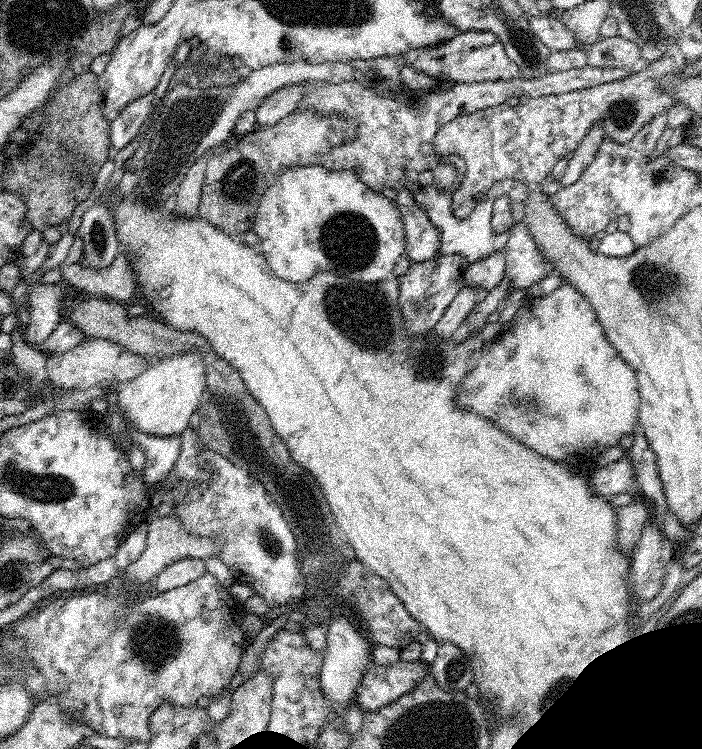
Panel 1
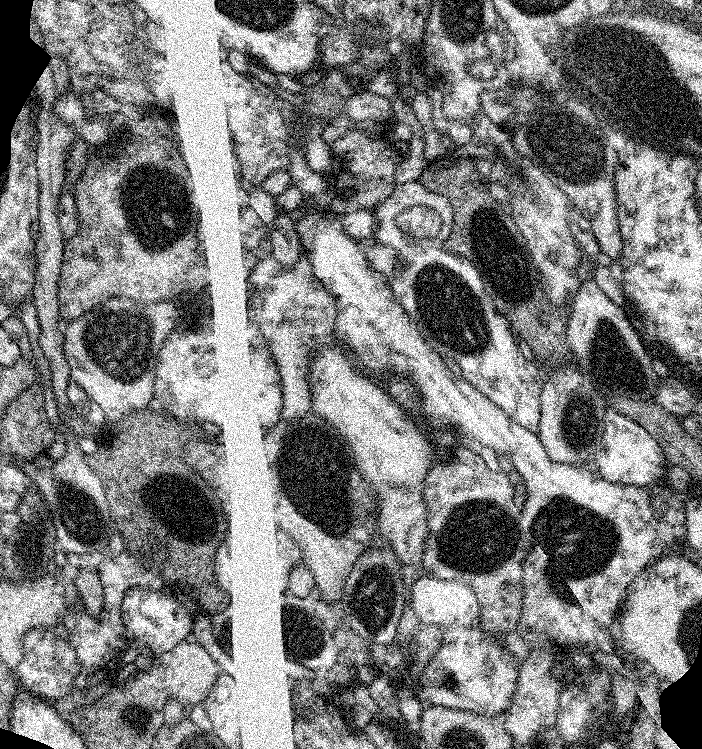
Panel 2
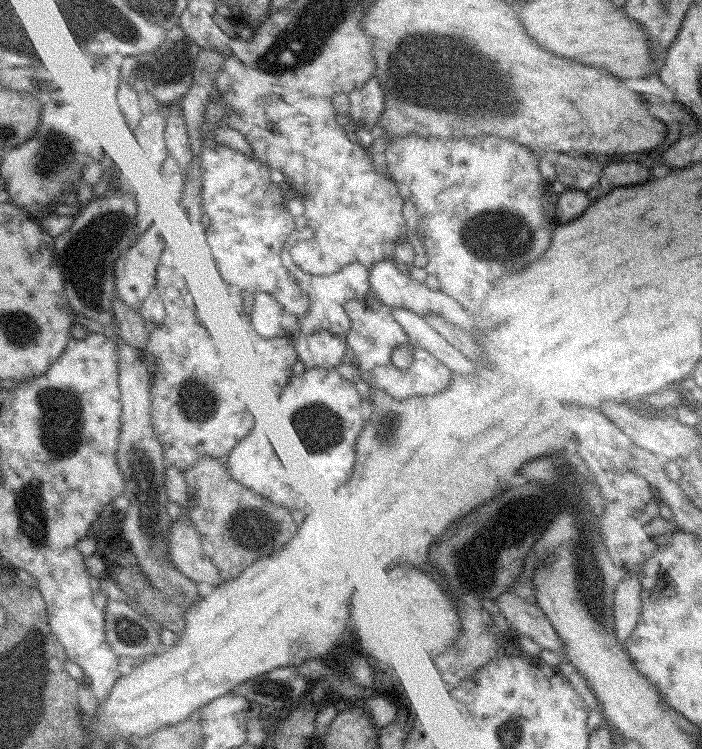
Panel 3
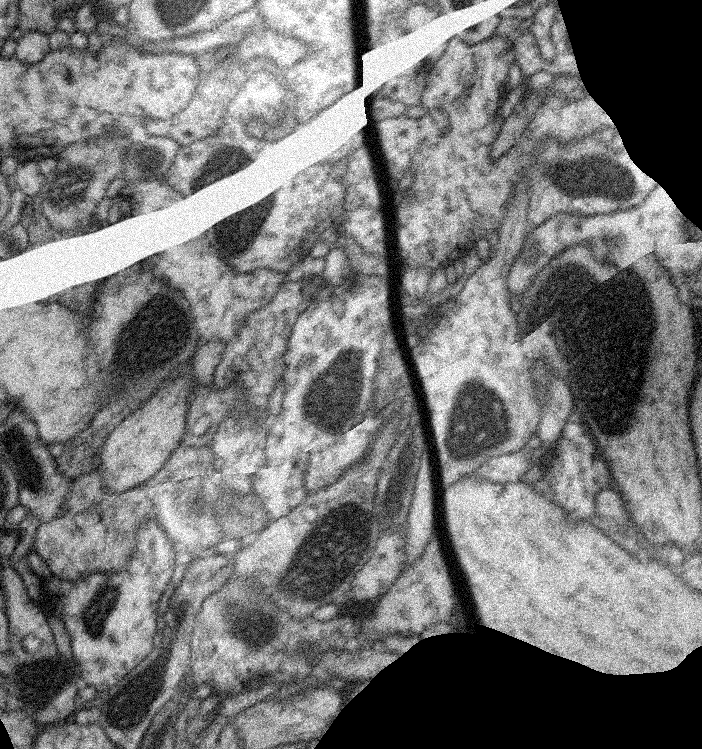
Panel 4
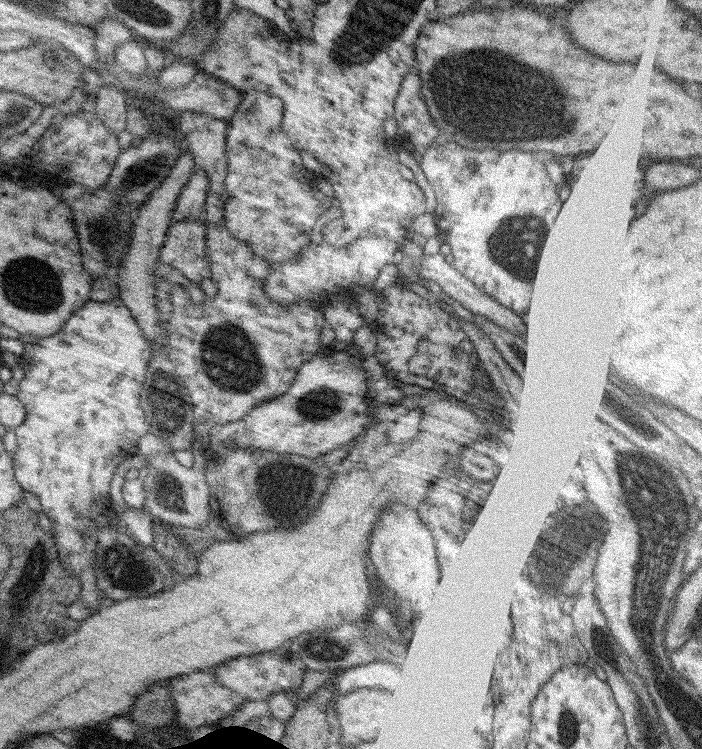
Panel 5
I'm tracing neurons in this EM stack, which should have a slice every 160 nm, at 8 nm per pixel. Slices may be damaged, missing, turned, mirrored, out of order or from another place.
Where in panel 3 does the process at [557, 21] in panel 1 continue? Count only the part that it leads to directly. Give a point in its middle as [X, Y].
[149, 136]

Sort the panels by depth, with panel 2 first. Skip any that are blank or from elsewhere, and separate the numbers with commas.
2, 4, 5, 3, 1

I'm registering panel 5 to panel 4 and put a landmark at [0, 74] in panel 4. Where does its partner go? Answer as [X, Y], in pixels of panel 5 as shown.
[24, 449]

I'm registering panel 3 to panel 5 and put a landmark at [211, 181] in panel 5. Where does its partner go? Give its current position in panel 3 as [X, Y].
[195, 210]

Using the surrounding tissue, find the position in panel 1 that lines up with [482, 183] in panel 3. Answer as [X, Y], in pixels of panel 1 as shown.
[582, 381]

